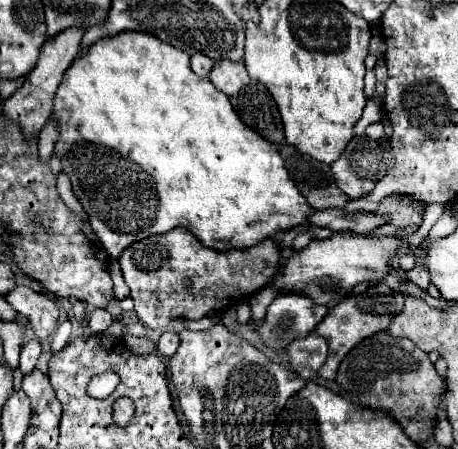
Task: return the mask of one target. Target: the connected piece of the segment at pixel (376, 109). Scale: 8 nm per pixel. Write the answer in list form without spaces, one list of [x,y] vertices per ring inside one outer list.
[[[372,97],[368,100],[363,111],[362,118],[354,126],[354,132],[357,136],[365,135],[366,128],[383,117],[383,106],[379,99]]]

